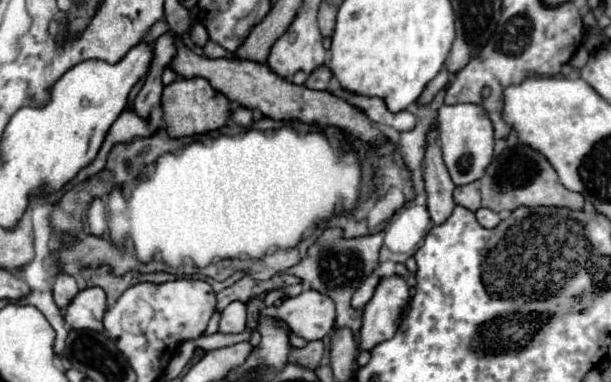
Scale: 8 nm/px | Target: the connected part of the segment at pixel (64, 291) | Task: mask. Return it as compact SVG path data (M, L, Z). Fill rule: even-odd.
M61 272L61 274L57 276L55 288L53 288L55 304L57 304L61 310L65 310L65 308L71 304L71 300L75 298L75 294L77 294L79 290L81 290L81 288L77 286L77 280L75 280L71 274Z

